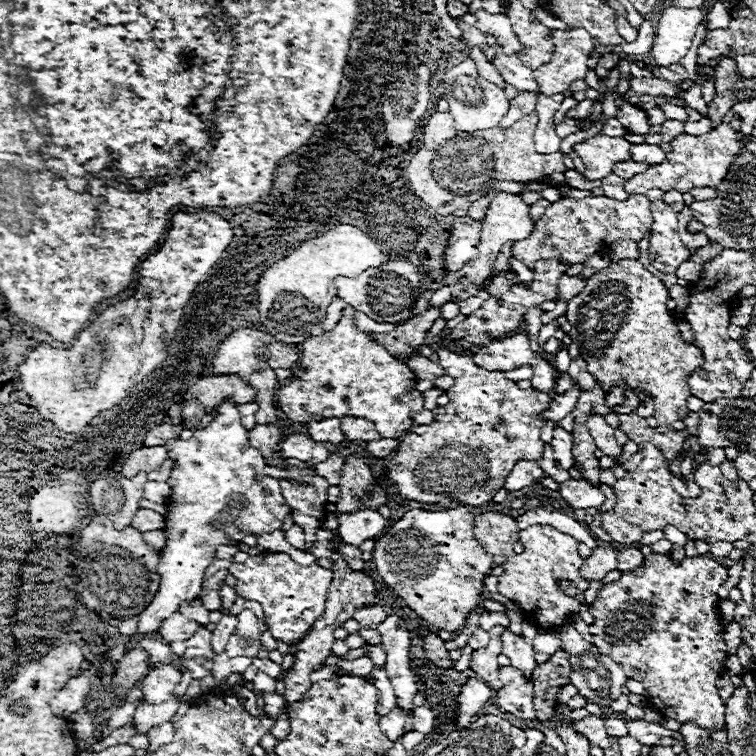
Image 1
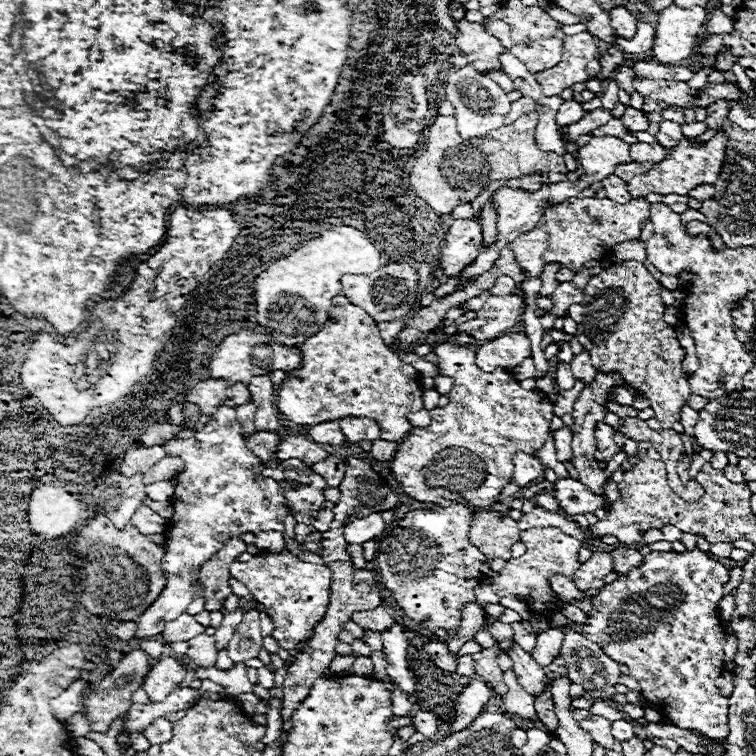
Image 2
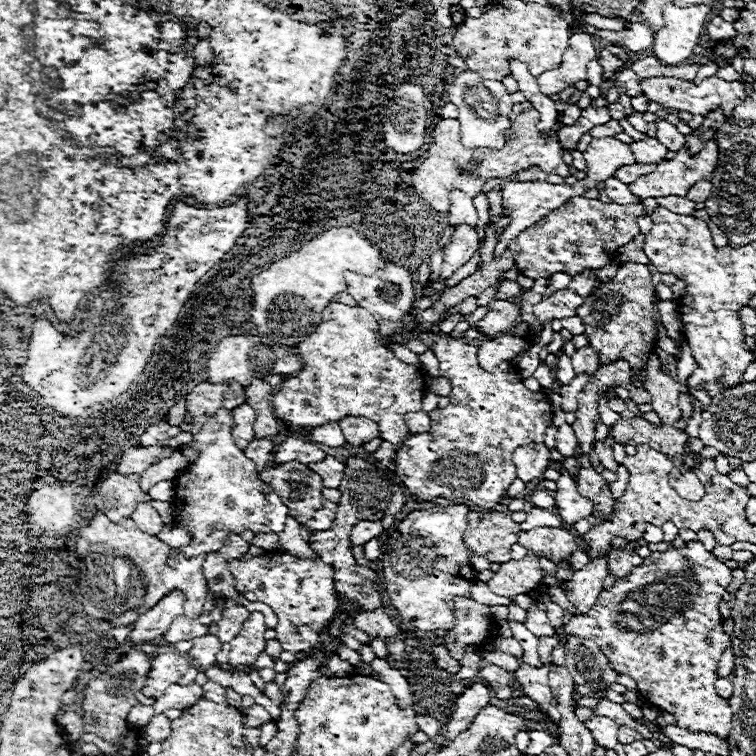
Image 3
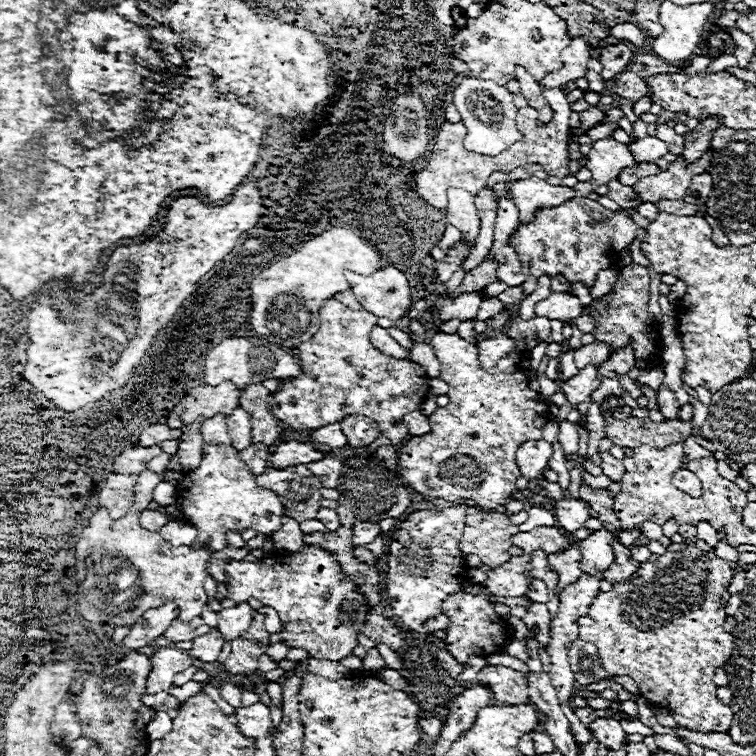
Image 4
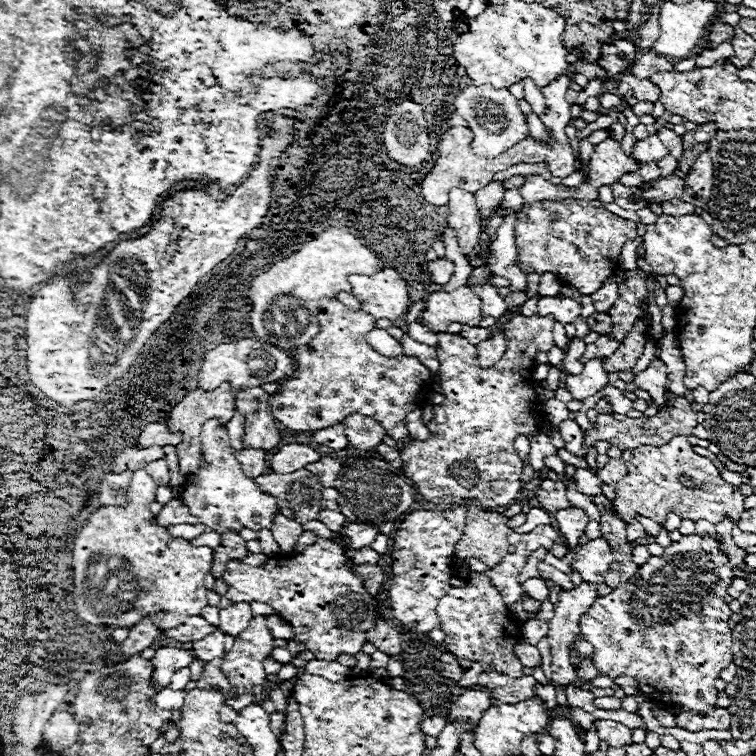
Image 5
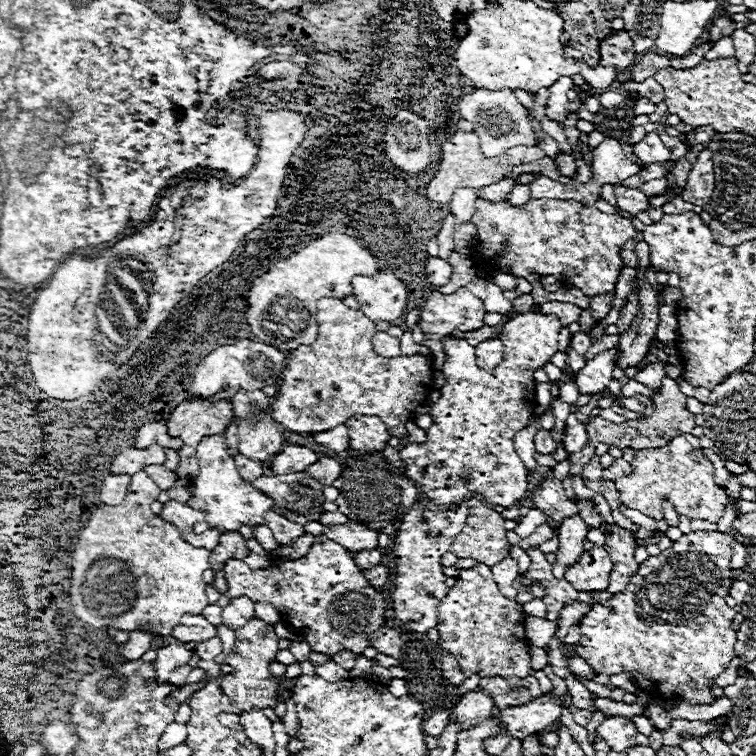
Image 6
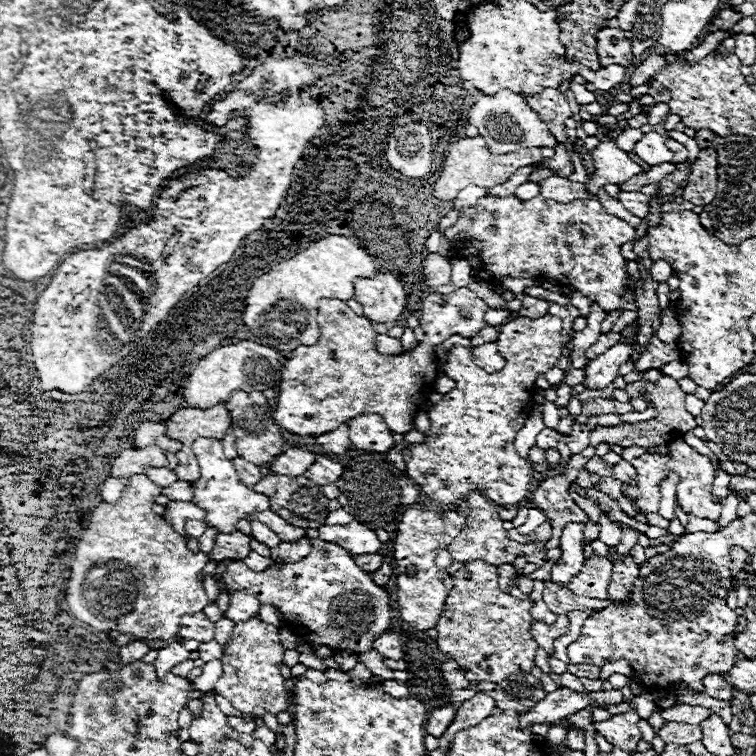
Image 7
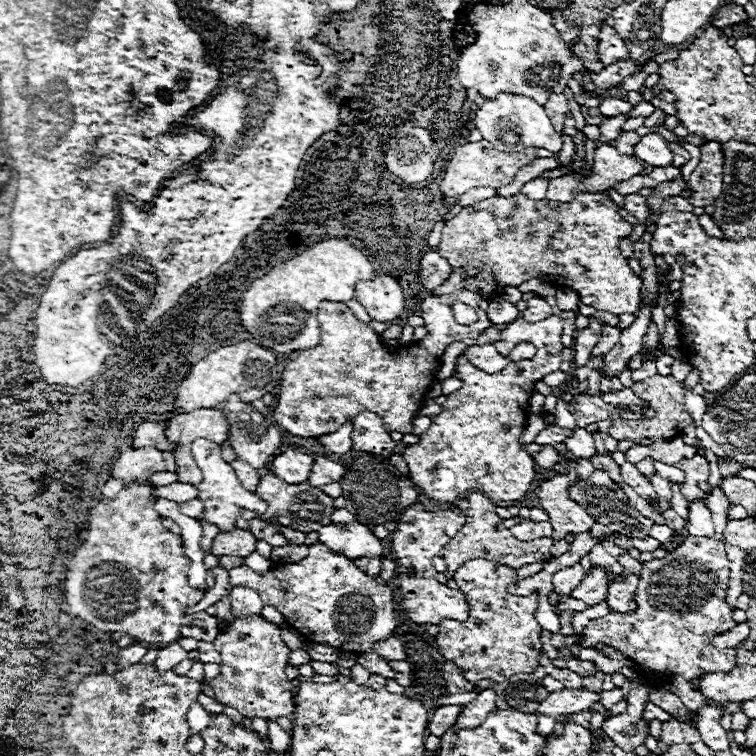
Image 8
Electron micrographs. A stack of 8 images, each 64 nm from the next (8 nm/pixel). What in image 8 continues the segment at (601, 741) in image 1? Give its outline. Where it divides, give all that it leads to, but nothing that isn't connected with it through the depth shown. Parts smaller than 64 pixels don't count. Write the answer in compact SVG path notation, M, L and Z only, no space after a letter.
M632 678L632 690L628 694L628 708L622 714L610 716L602 730L626 752L644 744L648 738L648 720L644 720L644 706L648 702L650 682L644 678Z

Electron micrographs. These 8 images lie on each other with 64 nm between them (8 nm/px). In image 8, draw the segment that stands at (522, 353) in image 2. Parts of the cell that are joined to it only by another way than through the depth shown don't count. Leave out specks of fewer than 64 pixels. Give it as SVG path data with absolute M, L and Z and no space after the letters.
M484 344L484 346L468 346L464 350L464 356L470 360L472 366L476 366L478 370L484 372L500 372L506 368L506 364L510 362L508 358L500 356L494 348L494 344Z

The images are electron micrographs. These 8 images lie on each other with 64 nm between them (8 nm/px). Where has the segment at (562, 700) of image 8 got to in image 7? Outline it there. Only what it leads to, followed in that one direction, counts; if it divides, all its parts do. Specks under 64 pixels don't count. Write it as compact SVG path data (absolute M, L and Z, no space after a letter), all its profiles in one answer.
M560 688L556 692L550 692L544 700L536 702L536 706L530 712L524 712L520 718L520 726L528 724L542 724L542 722L558 722L570 714L576 714L590 706L588 694L578 694L568 688Z

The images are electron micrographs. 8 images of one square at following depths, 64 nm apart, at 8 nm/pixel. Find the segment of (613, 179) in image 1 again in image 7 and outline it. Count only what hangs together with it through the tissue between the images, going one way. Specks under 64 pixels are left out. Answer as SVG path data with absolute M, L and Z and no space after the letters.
M620 192L618 200L634 216L638 216L638 218L646 218L648 216L648 202L650 202L650 198L644 196L642 192Z

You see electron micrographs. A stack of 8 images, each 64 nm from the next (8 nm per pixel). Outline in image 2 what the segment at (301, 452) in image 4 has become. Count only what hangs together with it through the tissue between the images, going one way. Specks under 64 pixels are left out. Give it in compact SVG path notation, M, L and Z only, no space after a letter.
M288 436L286 440L280 442L280 446L276 450L276 458L280 462L298 458L306 464L316 464L316 462L322 462L324 458L328 458L328 452L324 448L320 448L320 444L316 444L304 436Z

